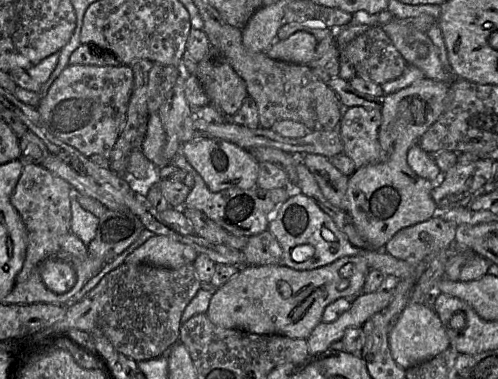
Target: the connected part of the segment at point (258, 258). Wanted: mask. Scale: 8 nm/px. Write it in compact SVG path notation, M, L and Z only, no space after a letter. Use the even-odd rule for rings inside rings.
M269 230L250 236L242 252L247 265L276 265L282 256L282 249Z

